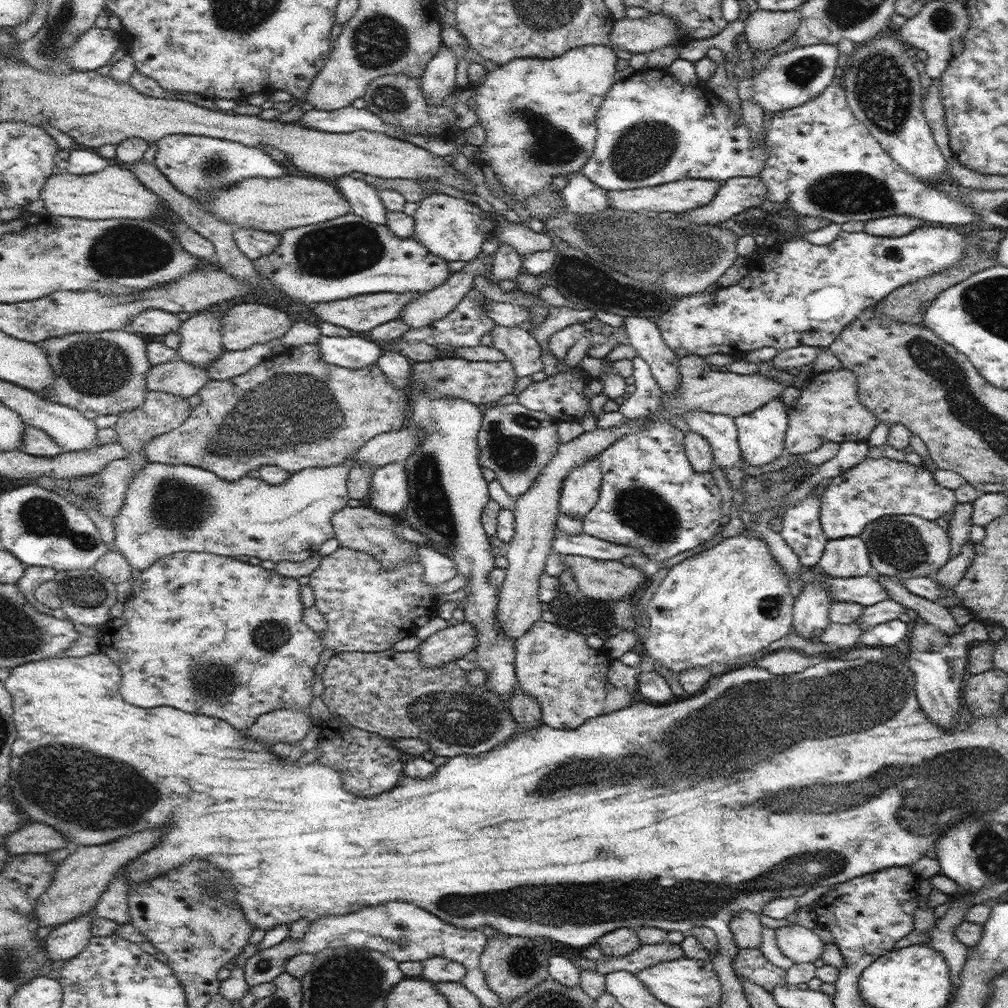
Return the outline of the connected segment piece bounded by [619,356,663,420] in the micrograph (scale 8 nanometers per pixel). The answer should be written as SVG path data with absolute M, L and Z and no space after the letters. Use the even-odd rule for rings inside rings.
M635 356L631 362L633 362L633 388L625 396L625 402L619 406L619 412L627 420L659 416L663 410L661 404L663 392L657 380L651 376L649 364L639 356Z

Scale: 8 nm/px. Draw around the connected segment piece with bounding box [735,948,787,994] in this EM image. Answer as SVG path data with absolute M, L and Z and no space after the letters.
M759 948L739 950L739 954L735 958L735 972L739 976L743 976L745 980L751 980L759 988L767 990L769 994L773 992L775 986L787 986L785 984L785 970L771 964L761 954Z

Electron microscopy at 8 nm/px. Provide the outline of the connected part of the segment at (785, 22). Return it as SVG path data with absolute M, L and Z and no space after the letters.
M755 10L745 20L743 36L751 48L751 52L759 52L765 48L777 48L781 42L791 38L799 28L799 12L765 12Z

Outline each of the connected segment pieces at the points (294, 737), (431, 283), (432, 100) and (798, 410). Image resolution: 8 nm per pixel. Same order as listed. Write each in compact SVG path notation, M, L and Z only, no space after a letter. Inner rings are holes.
M273 710L273 712L267 712L263 716L257 716L257 722L251 724L251 728L247 728L247 736L251 738L257 738L261 740L265 746L273 746L275 742L287 742L287 744L297 744L303 740L303 736L307 734L309 726L313 726L317 722L313 722L305 710L301 712L293 712L293 710Z
M351 212L323 224L285 230L279 246L253 264L261 278L271 280L283 296L307 306L387 292L423 294L441 286L451 276L447 270L449 262L431 254L413 238L397 238L385 226L369 224Z
M441 44L439 52L429 60L423 76L419 78L421 92L429 104L441 104L441 100L449 98L455 92L455 74L459 68L459 52Z
M847 370L813 374L799 398L787 406L787 432L785 454L807 454L827 442L867 442L871 430L879 424L875 414L869 412L857 394L857 376Z

